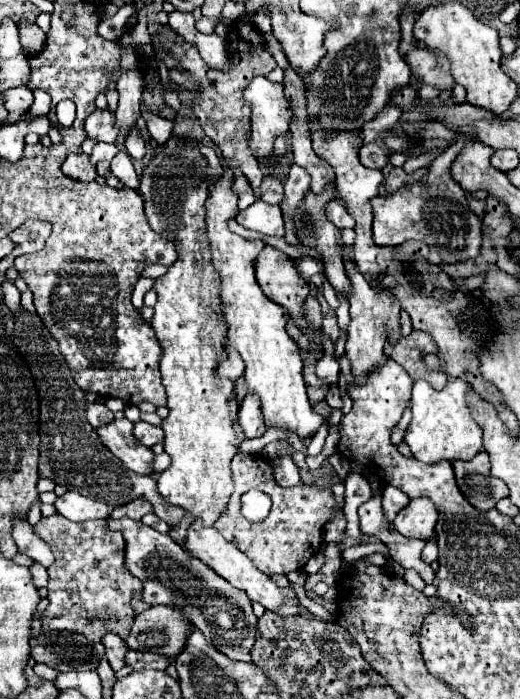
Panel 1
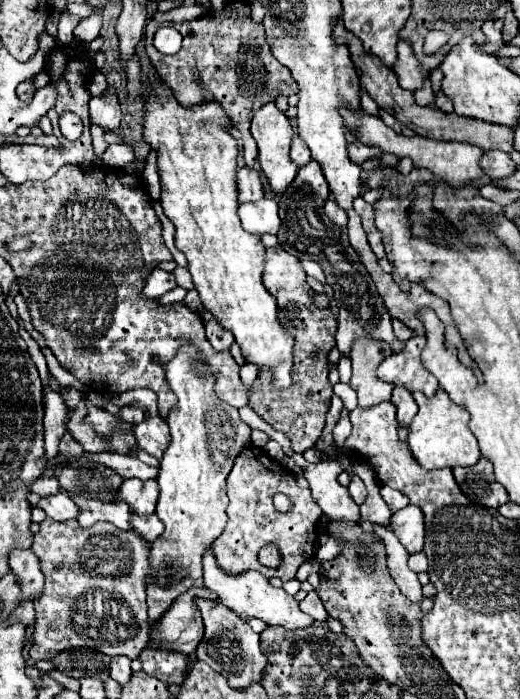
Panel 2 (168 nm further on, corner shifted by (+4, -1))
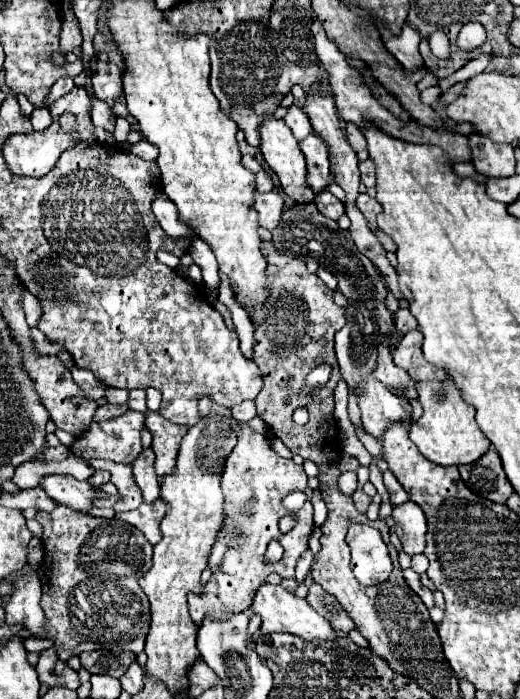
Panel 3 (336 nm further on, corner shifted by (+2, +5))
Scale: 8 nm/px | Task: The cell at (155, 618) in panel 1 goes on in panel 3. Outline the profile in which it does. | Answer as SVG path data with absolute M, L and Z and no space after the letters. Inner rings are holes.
M245 422L237 424L237 446L225 458L221 490L225 496L225 518L221 530L217 532L217 540L213 544L211 554L223 554L223 560L211 560L209 568L213 574L207 582L207 592L203 592L201 596L189 594L191 618L197 626L201 626L205 614L215 620L229 620L231 616L245 612L253 602L257 588L265 582L265 578L271 572L277 572L281 578L293 578L295 564L299 556L309 548L307 540L313 532L313 490L307 486L307 474L303 466L297 466L293 460L285 460L279 454L275 454L269 440L263 434L251 430ZM293 490L305 492L307 504L297 512L297 526L291 532L281 534L279 520L289 514L289 510L283 508L283 498ZM271 540L277 540L285 550L283 558L273 564L265 562L265 550Z

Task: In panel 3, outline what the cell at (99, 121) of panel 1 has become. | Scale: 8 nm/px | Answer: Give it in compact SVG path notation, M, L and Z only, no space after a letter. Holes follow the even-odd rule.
M99 60L93 74L93 90L99 100L117 100L123 94L121 68L113 62Z

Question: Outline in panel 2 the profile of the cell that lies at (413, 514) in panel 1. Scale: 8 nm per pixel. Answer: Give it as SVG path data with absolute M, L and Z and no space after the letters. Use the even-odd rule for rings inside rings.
M405 506L403 510L395 512L389 522L391 530L399 538L399 542L407 548L409 554L423 550L423 538L425 538L425 524L423 524L423 512L419 506Z

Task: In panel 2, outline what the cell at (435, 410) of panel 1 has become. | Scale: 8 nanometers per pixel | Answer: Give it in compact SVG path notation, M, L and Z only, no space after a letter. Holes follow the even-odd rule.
M437 390L433 398L427 398L423 392L413 392L413 398L419 406L417 416L413 418L409 426L409 450L413 452L413 458L419 462L419 466L433 470L433 468L455 468L455 466L473 466L479 458L479 446L477 438L469 430L469 414L463 406L455 404L445 390Z

